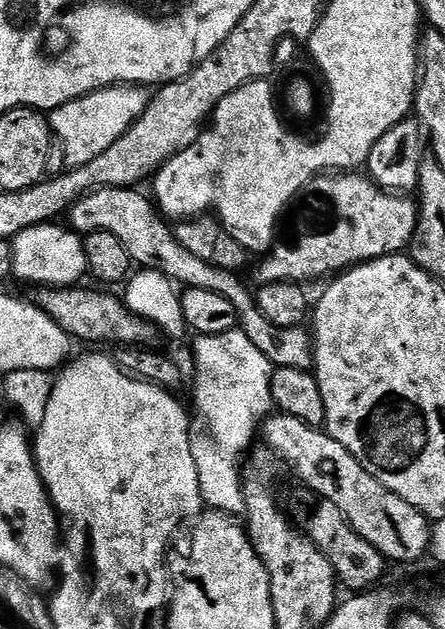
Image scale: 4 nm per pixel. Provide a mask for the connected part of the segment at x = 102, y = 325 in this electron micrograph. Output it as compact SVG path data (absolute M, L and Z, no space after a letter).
M39 287L34 290L33 300L76 342L112 341L115 347L151 347L156 344L155 326L128 311L118 296L110 297L95 289L79 288L83 287Z

